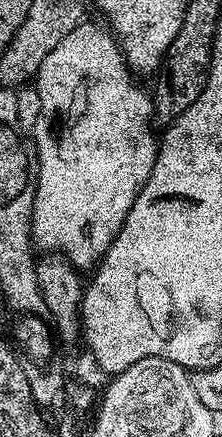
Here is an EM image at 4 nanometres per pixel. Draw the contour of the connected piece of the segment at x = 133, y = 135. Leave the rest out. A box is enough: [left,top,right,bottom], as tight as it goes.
[31,21,158,269]

